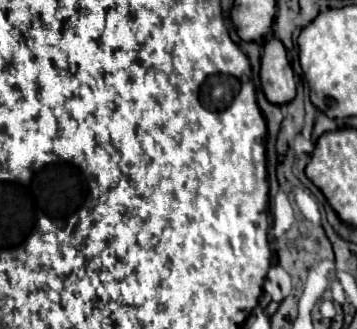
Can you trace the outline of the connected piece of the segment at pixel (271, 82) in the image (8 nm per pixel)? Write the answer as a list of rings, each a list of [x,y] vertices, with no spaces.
[[[277,38],[265,44],[261,56],[261,84],[271,104],[283,106],[295,98],[295,76],[285,46]]]

